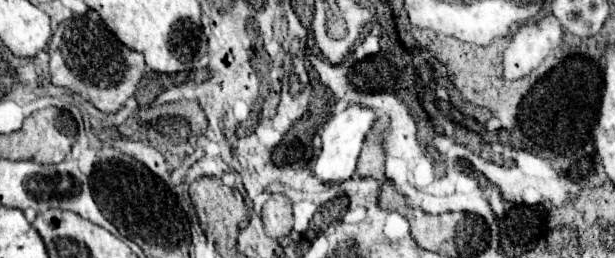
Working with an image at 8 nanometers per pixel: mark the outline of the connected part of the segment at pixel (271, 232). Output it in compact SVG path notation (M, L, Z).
M272 194L270 200L262 206L262 222L268 238L284 238L292 230L292 208L290 200L282 194Z

